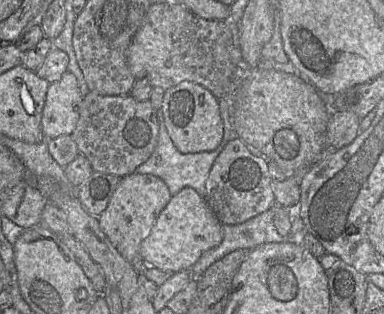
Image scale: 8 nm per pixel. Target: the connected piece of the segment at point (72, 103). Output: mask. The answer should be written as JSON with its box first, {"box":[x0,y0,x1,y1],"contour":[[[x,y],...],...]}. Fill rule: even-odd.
{"box":[42,70,82,139],"contour":[[[68,70],[58,81],[50,83],[42,111],[42,130],[47,139],[73,133],[82,100],[78,80]]]}

